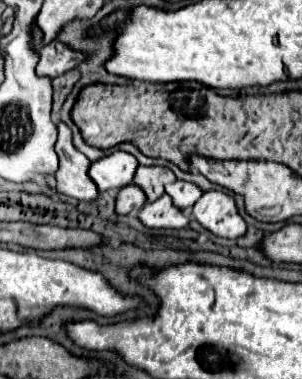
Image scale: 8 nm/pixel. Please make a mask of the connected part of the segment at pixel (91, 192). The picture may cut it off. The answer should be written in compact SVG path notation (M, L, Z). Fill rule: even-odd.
M59 122L59 140L55 144L55 152L59 156L59 172L57 178L57 192L71 196L75 200L95 200L99 196L95 182L89 178L91 160L81 154L71 142L71 130Z

